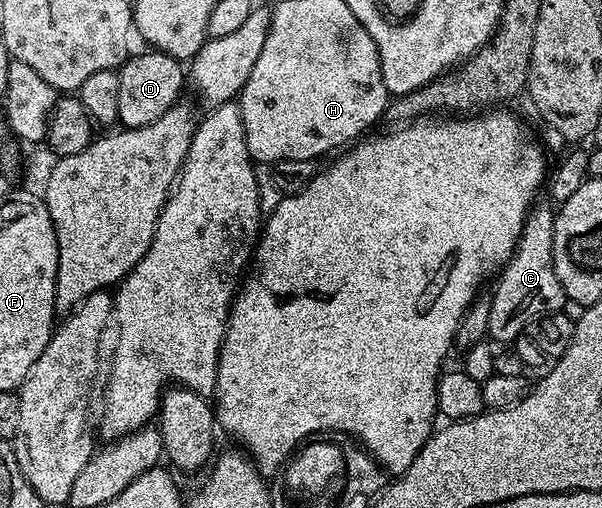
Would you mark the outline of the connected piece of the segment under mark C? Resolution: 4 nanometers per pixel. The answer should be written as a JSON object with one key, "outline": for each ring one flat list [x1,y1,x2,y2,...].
{"outline":[[548,200,537,201,524,222,516,251,512,253,503,270,499,271,495,279,496,287,491,287,490,290,492,303,487,337,493,343,515,343,516,339,521,337,537,318,565,309,564,289,558,280,558,272,554,272,554,256,552,255,555,223,553,203]]}

